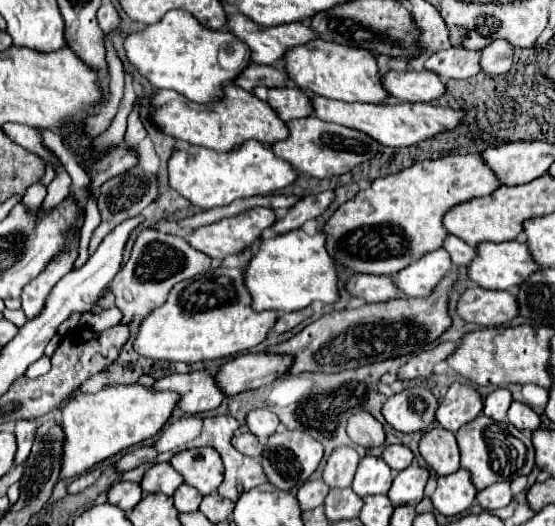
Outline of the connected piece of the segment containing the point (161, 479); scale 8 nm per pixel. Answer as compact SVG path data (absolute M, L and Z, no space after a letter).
M162 462L148 468L140 486L144 492L162 492L162 494L172 496L182 482L184 482L182 476L168 462Z

